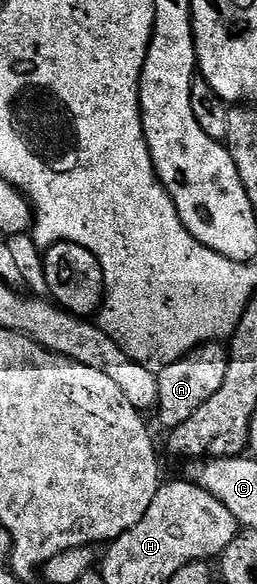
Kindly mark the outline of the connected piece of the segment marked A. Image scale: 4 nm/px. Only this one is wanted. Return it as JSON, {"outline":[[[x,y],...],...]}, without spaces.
{"outline":[[[224,344],[198,345],[192,353],[186,354],[185,357],[179,358],[177,362],[171,363],[157,373],[155,413],[156,416],[161,416],[166,430],[172,431],[175,427],[187,423],[187,419],[191,419],[191,415],[195,415],[195,411],[199,411],[199,407],[203,407],[203,403],[207,403],[207,399],[211,399],[211,395],[219,391],[219,387],[223,387],[223,379],[227,379],[230,360]]]}

